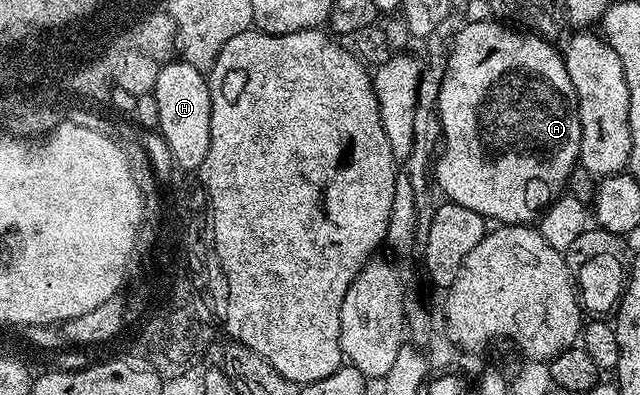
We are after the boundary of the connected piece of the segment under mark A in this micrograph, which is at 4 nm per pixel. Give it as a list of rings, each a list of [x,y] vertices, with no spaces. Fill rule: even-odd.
[[[497,20],[469,22],[463,32],[459,34],[458,40],[450,48],[446,74],[443,76],[438,98],[443,149],[435,162],[435,186],[436,189],[438,186],[445,193],[444,197],[448,201],[459,204],[463,208],[471,208],[471,212],[479,212],[479,216],[483,216],[487,220],[493,221],[494,218],[494,223],[520,226],[532,223],[545,207],[556,202],[562,191],[566,189],[571,172],[579,165],[581,157],[581,125],[579,124],[575,88],[571,84],[571,76],[567,76],[565,59],[562,51],[558,47],[556,50],[553,46],[556,45],[550,39],[542,38],[540,34],[522,32],[520,29],[510,28]]]

